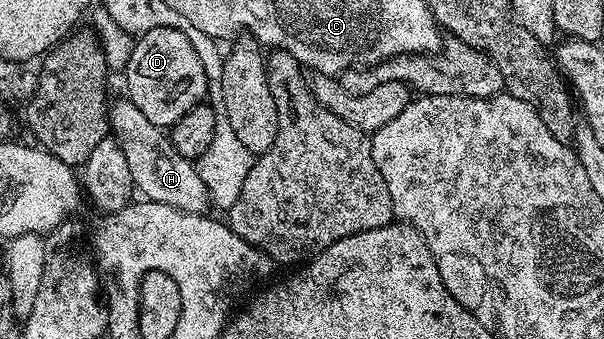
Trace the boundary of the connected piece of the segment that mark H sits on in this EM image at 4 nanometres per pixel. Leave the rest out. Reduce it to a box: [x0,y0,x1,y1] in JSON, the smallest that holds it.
[108,96,210,214]

